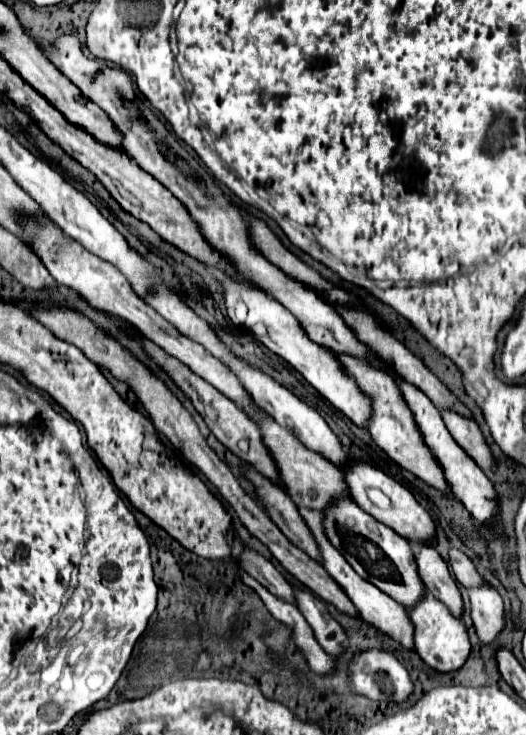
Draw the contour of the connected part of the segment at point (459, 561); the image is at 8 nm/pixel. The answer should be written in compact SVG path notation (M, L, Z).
M457 548L449 550L449 564L451 564L451 570L453 570L455 578L463 586L473 586L477 582L483 582L483 578L477 574L473 562L461 550L457 550Z

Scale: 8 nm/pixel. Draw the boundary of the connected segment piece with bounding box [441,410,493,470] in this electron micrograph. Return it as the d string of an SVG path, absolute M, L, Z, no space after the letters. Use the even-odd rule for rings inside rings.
M441 410L441 418L449 430L449 434L453 436L453 440L483 468L483 470L491 470L493 468L493 456L489 452L489 446L483 440L483 434L479 430L479 426L467 418L457 414L455 410Z

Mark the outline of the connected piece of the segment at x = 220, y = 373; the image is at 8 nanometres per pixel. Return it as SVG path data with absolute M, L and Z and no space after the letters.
M27 220L25 232L29 236L33 252L39 254L41 262L47 266L49 274L59 284L77 290L85 300L91 302L91 306L101 308L101 310L111 310L113 316L119 316L119 318L127 320L129 324L133 324L143 336L147 336L149 340L153 340L157 346L161 346L167 354L171 354L177 360L181 360L183 364L187 364L193 372L197 372L201 378L205 378L209 384L213 384L225 396L229 396L237 406L243 406L243 410L253 420L257 418L257 412L251 406L249 394L243 390L241 384L237 384L239 382L237 376L233 376L229 370L225 370L225 366L217 364L217 360L213 360L213 356L209 356L205 352L205 348L199 348L197 344L193 344L193 340L189 340L183 334L179 334L179 330L173 324L163 322L163 318L159 318L157 312L151 306L145 306L145 302L133 290L129 290L129 282L121 276L119 270L115 270L115 266L107 266L95 254L85 252L83 246L79 246L73 238L69 238L67 234L63 234L51 222L45 222L45 220Z

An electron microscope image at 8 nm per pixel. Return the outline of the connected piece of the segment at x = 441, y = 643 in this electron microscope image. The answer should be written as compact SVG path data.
M425 590L423 598L409 610L409 618L415 626L415 650L423 658L425 664L429 664L431 668L435 668L439 672L459 670L465 664L465 660L471 652L467 628L465 628L463 620L453 616L451 610L441 600L433 598L433 594L429 594L429 590Z

